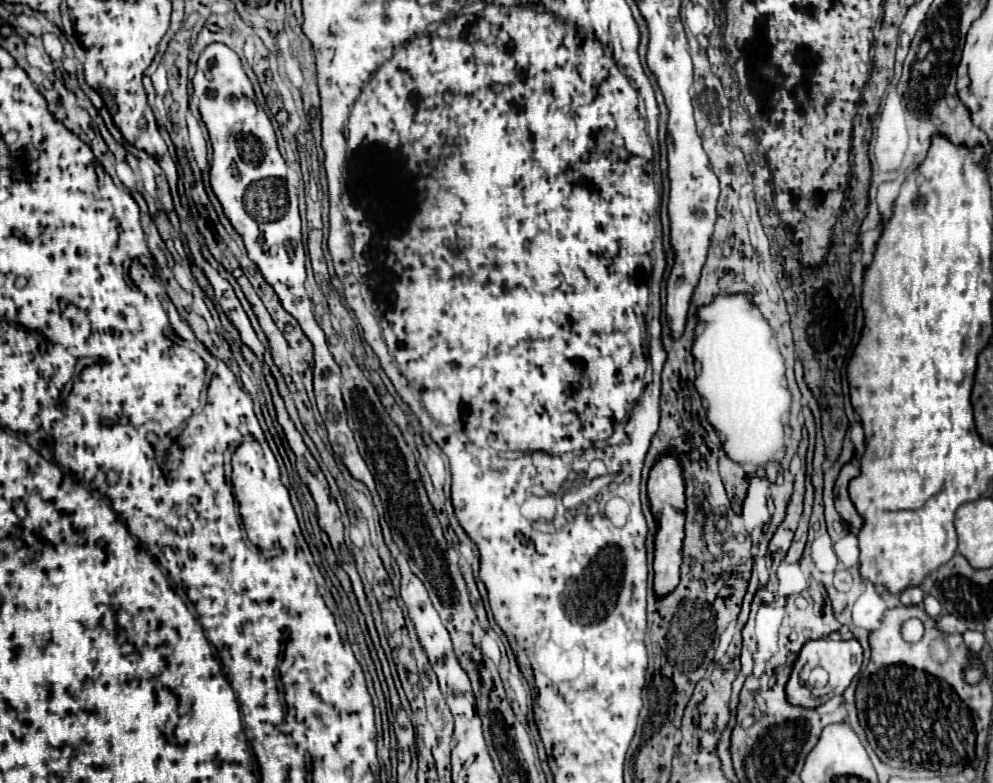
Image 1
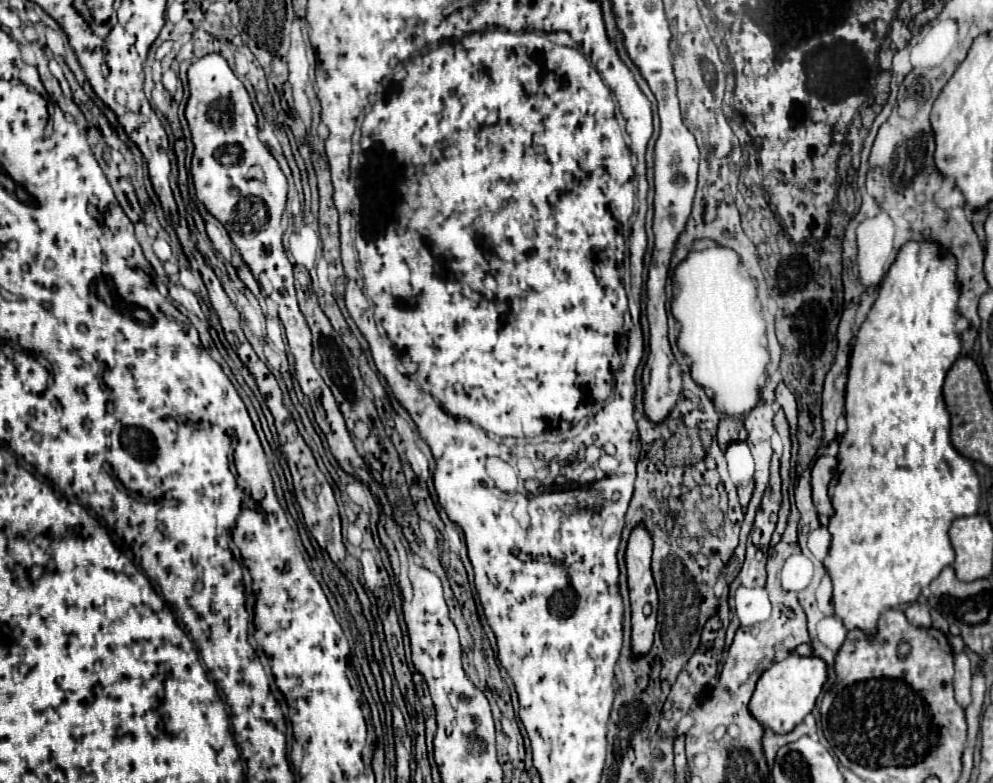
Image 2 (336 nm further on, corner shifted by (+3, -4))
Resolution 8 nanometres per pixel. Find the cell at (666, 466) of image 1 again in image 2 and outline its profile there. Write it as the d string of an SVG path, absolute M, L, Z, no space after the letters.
M636 527L628 539L626 547L626 577L630 589L630 607L632 607L632 657L644 657L654 641L656 631L656 609L658 609L658 593L650 571L650 557L652 557L652 537L646 529Z

